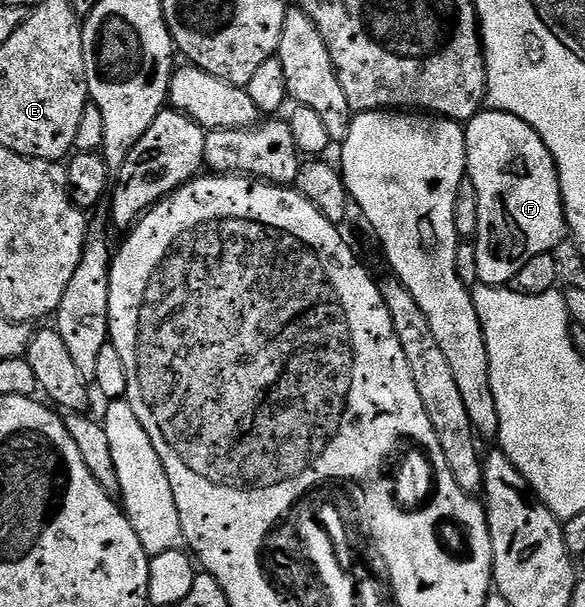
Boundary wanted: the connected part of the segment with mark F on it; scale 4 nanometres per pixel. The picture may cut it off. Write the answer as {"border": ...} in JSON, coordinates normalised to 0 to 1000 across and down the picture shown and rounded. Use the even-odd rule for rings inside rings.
{"border":[[[822,180],[793,209],[797,252],[800,254],[798,293],[815,305],[848,301],[848,361],[834,367],[824,357],[810,389],[815,402],[834,400],[834,420],[827,410],[817,412],[817,461],[831,461],[832,471],[867,474],[879,456],[908,427],[921,420],[949,415],[971,381],[971,361],[964,354],[964,326],[957,310],[957,292],[950,287],[950,267],[933,245],[926,226],[899,199],[863,183]]]}

